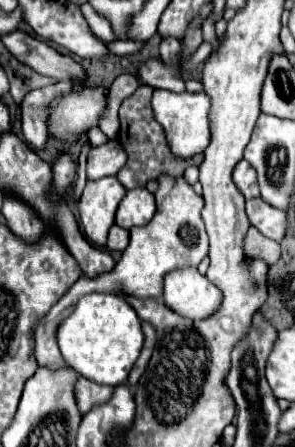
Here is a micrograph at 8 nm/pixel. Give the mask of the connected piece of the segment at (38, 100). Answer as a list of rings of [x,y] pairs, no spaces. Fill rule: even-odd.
[[[57,82],[53,86],[45,86],[39,90],[31,90],[23,104],[23,136],[25,142],[31,144],[35,150],[43,150],[47,142],[47,128],[45,128],[45,118],[47,118],[47,106],[49,102],[57,96],[71,90],[71,82]]]

